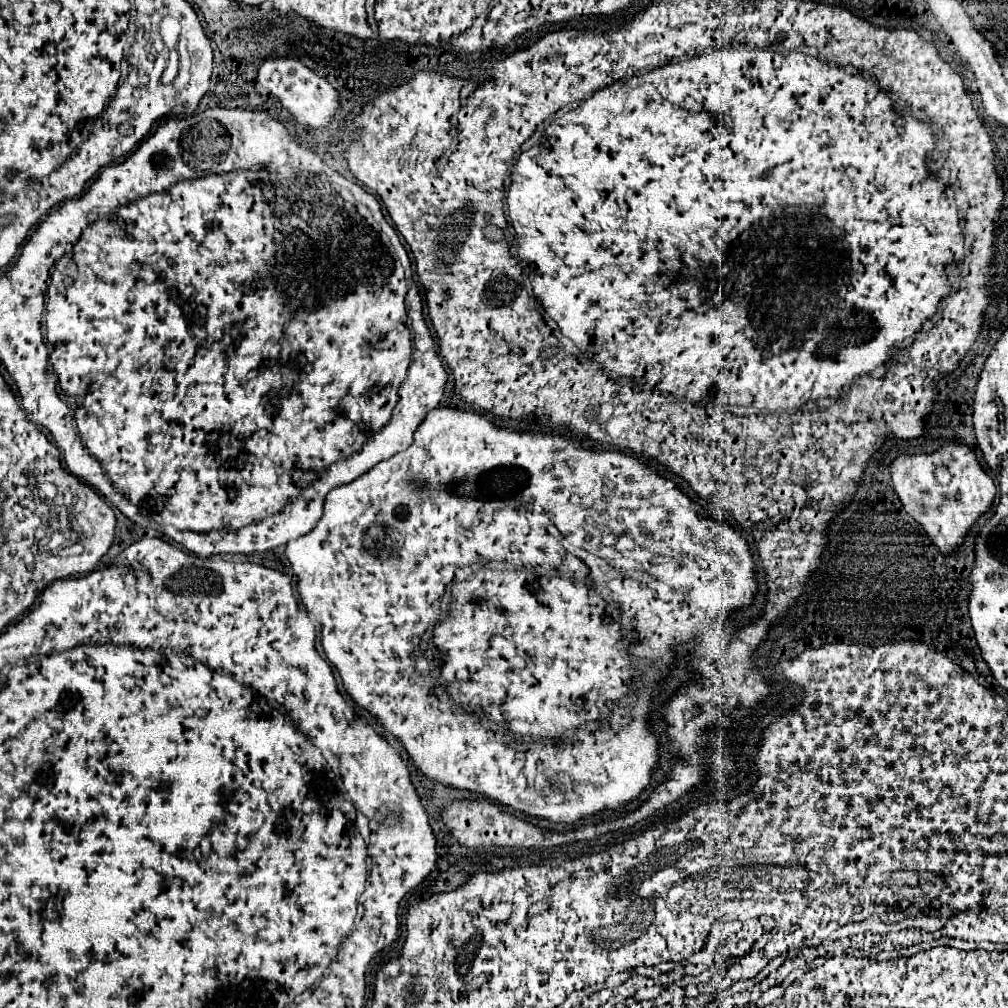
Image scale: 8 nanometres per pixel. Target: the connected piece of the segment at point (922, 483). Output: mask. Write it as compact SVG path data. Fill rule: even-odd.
M953 437L947 439L937 451L933 453L913 453L913 455L899 455L891 463L891 479L895 485L895 491L905 507L905 511L923 525L923 529L931 535L933 543L941 549L941 553L955 551L957 545L961 545L963 537L975 523L975 519L989 511L993 499L995 499L995 483L991 475L981 467L981 463L975 457L975 451L965 445L961 439ZM935 465L947 465L951 473L951 481L947 485L941 485L935 479Z

